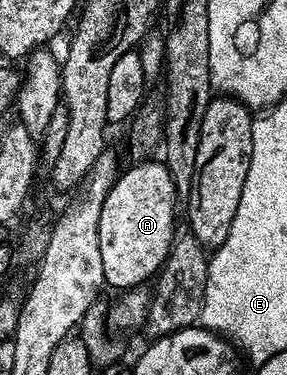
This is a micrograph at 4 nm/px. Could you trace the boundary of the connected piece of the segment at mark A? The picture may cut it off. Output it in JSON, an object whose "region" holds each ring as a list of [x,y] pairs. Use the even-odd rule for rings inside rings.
{"region":[[[138,160],[119,173],[118,179],[114,181],[114,187],[108,192],[108,196],[104,200],[104,208],[100,208],[100,256],[104,263],[104,276],[106,277],[106,286],[112,288],[115,286],[115,291],[123,292],[130,290],[136,286],[149,283],[151,279],[157,275],[158,271],[162,269],[166,262],[166,257],[170,255],[170,248],[174,244],[176,231],[174,231],[174,209],[179,209],[179,202],[177,200],[176,190],[173,186],[172,176],[168,172],[165,161],[158,160],[158,162],[150,162],[154,160]]]}

